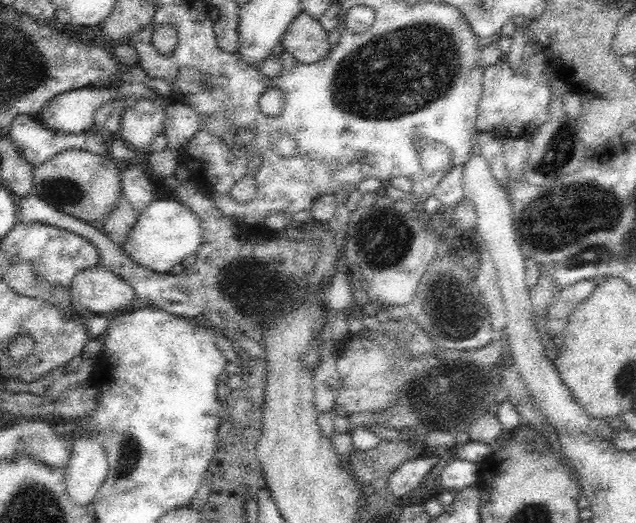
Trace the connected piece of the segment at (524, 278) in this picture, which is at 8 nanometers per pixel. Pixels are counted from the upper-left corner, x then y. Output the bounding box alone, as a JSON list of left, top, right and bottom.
[463,153,617,439]

